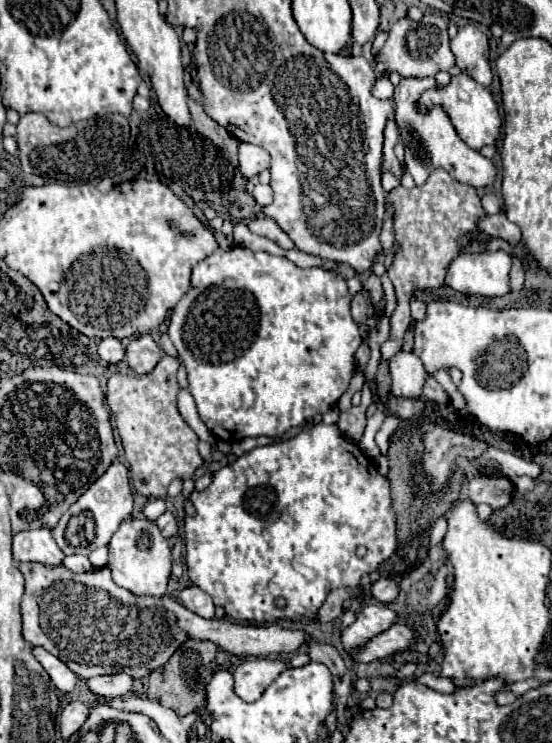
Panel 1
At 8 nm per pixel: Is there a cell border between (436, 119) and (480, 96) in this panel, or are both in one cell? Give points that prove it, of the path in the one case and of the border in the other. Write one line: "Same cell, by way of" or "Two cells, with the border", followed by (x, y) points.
Two cells, with the border (438, 86), (428, 89), (421, 94), (420, 100), (417, 102), (417, 110), (425, 113), (426, 109), (443, 108), (460, 139), (468, 147), (480, 152)

